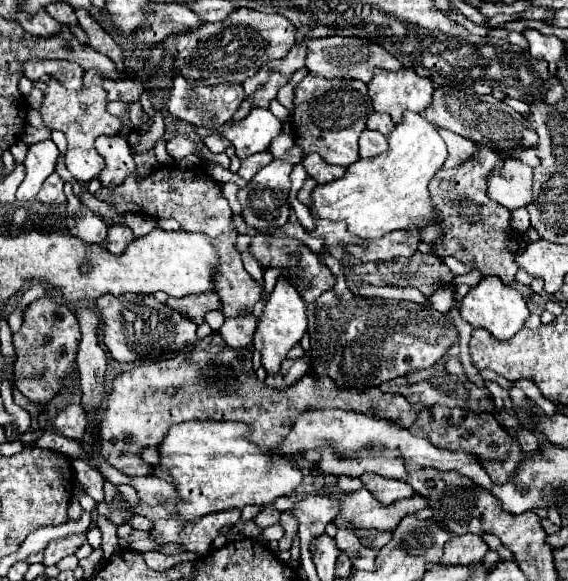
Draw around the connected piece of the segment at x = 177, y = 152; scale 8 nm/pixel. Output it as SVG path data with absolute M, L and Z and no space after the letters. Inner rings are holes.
M175 136L175 138L171 138L171 140L167 142L167 152L171 152L171 156L173 156L175 160L181 160L181 158L189 156L191 152L197 152L197 146L195 146L195 142L191 142L191 140L187 140L187 138Z

